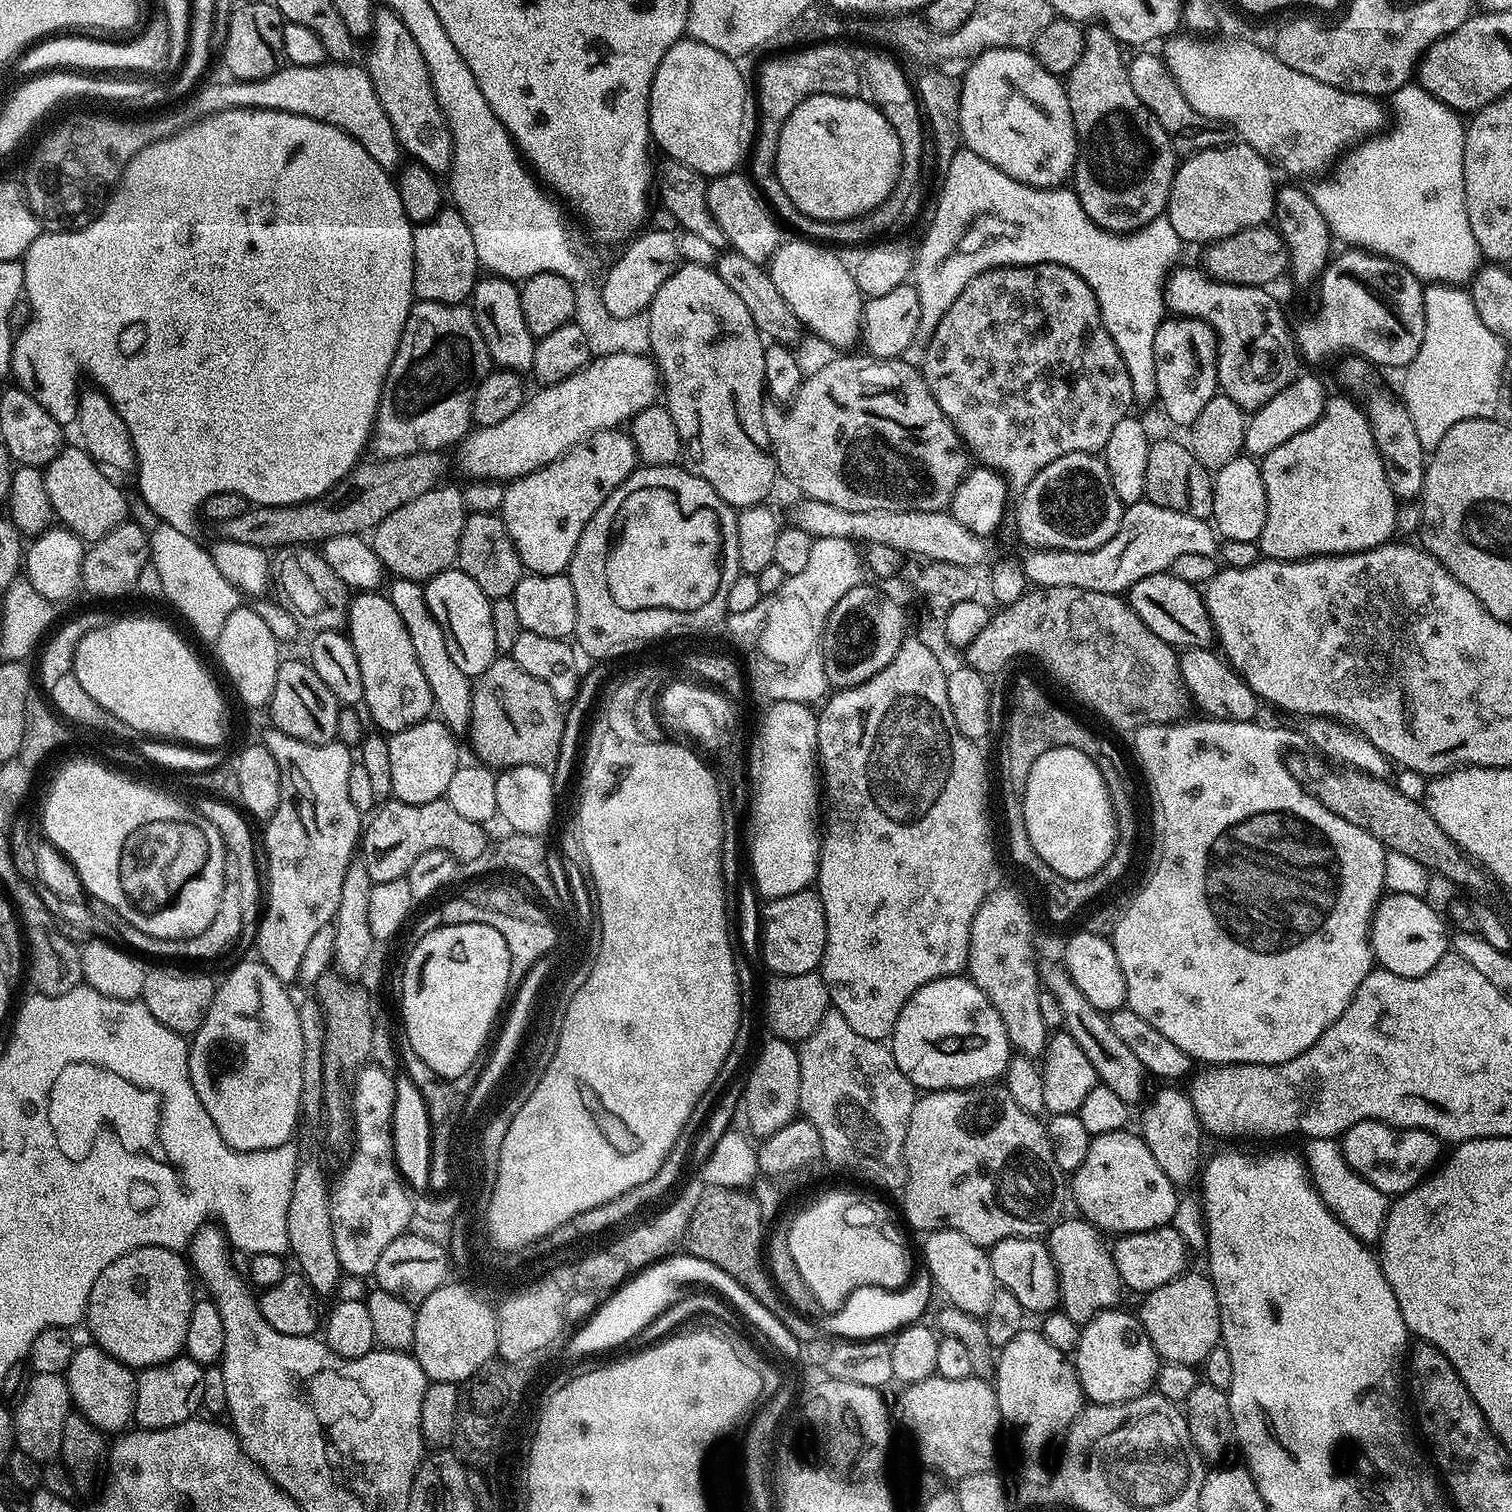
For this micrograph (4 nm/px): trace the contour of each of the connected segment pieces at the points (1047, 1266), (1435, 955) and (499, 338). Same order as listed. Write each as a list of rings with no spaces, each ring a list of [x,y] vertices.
[[[1011,1236],[993,1244],[990,1255],[997,1285],[1014,1294],[1025,1313],[1047,1314],[1057,1311],[1060,1303],[1060,1279],[1048,1245],[1043,1239],[1031,1236]]]
[[[1389,891],[1381,895],[1372,909],[1370,943],[1375,963],[1385,972],[1406,978],[1426,974],[1450,948],[1449,933],[1444,933],[1445,921],[1427,904],[1427,899],[1408,893]]]
[[[485,275],[477,279],[470,297],[470,307],[476,315],[476,325],[486,342],[493,365],[500,370],[531,373],[536,340],[526,326],[526,318],[522,318],[519,287],[513,281],[505,280],[503,276]]]

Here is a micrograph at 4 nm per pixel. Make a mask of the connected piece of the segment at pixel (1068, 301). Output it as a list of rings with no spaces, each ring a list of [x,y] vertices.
[[[1017,264],[1015,266],[997,266],[979,272],[967,286],[954,298],[950,310],[942,314],[942,322],[934,330],[934,334],[924,347],[924,363],[922,365],[924,381],[938,402],[942,414],[948,419],[952,429],[959,437],[959,443],[973,457],[976,456],[981,465],[992,469],[1003,477],[1007,491],[1019,494],[1026,490],[1026,486],[1054,458],[1074,454],[1075,452],[1103,453],[1106,442],[1110,442],[1110,434],[1124,416],[1129,415],[1133,407],[1130,374],[1126,370],[1126,362],[1122,362],[1122,354],[1118,346],[1114,346],[1114,338],[1106,330],[1102,322],[1100,307],[1096,301],[1094,290],[1078,273],[1061,264]]]

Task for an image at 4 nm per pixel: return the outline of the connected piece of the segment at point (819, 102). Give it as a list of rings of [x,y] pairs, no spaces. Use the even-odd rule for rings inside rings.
[[[808,96],[796,107],[794,114],[786,118],[776,147],[776,173],[778,182],[782,182],[782,190],[790,194],[790,202],[794,202],[794,206],[798,206],[802,214],[819,220],[852,220],[855,216],[864,216],[870,210],[874,210],[895,189],[902,164],[902,146],[899,145],[898,134],[891,128],[891,122],[874,105],[861,100],[851,100],[848,96]]]

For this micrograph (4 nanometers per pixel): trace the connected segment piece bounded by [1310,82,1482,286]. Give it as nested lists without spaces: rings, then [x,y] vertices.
[[[1416,82],[1404,84],[1397,92],[1393,92],[1390,103],[1392,129],[1381,136],[1369,135],[1364,138],[1369,140],[1361,139],[1353,152],[1345,151],[1339,157],[1341,160],[1336,168],[1336,176],[1320,180],[1310,188],[1314,206],[1318,206],[1322,212],[1322,218],[1328,223],[1333,237],[1339,243],[1341,240],[1344,246],[1395,260],[1403,268],[1411,270],[1421,282],[1467,285],[1481,267],[1482,257],[1478,242],[1474,242],[1474,230],[1470,230],[1470,218],[1466,214],[1465,121],[1456,109],[1444,104],[1437,96],[1432,96]]]

